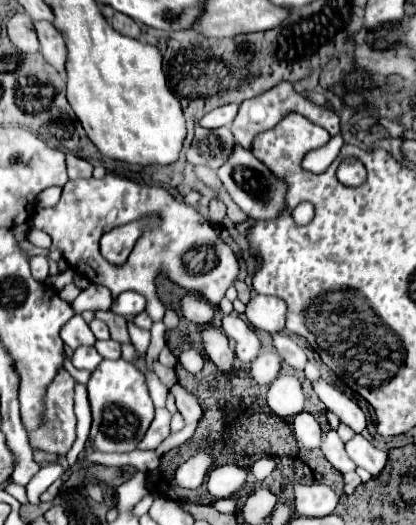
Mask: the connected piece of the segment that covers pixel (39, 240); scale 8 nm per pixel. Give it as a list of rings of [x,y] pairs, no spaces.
[[[32,228],[31,232],[28,232],[28,240],[36,247],[49,249],[52,240],[48,234],[45,232]]]

